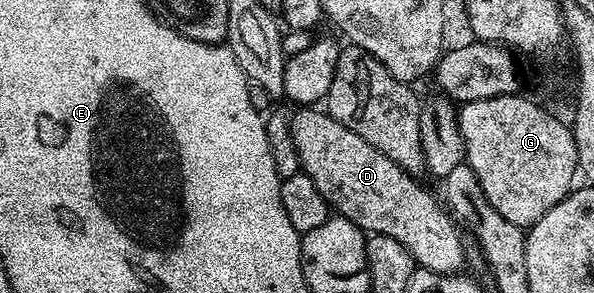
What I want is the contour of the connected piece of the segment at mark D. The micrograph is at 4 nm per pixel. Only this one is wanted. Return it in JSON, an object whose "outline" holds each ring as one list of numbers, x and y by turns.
{"outline":[[298,109,290,120,290,132,294,142,294,151,298,155,298,166,301,174,312,177,312,185,320,189,327,203,341,218,352,221,370,235,392,237,392,241,400,241,404,249,413,257,415,264,423,271,452,275,463,270,468,259,468,251,462,248,458,237,459,228,455,220,448,214,447,208,438,203,418,184,419,180,396,165,380,149,368,145,360,133,348,129,340,121,336,121,322,109]]}

